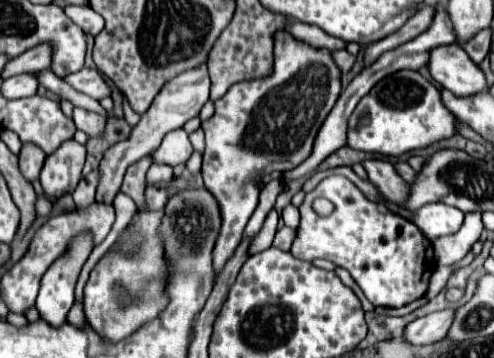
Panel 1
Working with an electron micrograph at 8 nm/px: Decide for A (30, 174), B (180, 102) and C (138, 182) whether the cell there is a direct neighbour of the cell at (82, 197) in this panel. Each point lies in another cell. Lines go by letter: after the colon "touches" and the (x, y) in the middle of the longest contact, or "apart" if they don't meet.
A: apart
B: touches (98, 185)
C: apart

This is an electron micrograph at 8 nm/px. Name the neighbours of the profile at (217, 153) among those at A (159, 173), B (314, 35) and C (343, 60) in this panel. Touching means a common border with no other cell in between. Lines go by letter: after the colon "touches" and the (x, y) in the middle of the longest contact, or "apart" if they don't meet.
A: apart
B: touches (306, 42)
C: touches (334, 63)

